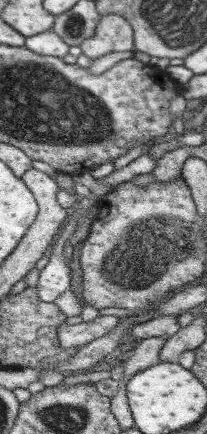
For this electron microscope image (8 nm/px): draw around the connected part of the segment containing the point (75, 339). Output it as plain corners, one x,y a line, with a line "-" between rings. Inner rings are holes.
115,315
97,316
88,322
80,322
68,325
65,322
58,325
57,340
61,348
80,348
103,337
109,330
112,330
119,322

